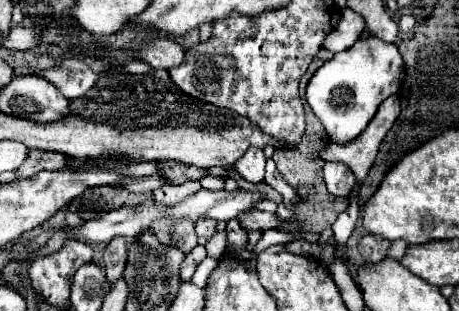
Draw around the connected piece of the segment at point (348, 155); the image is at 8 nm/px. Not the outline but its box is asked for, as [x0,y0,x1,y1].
[319,96,399,186]

